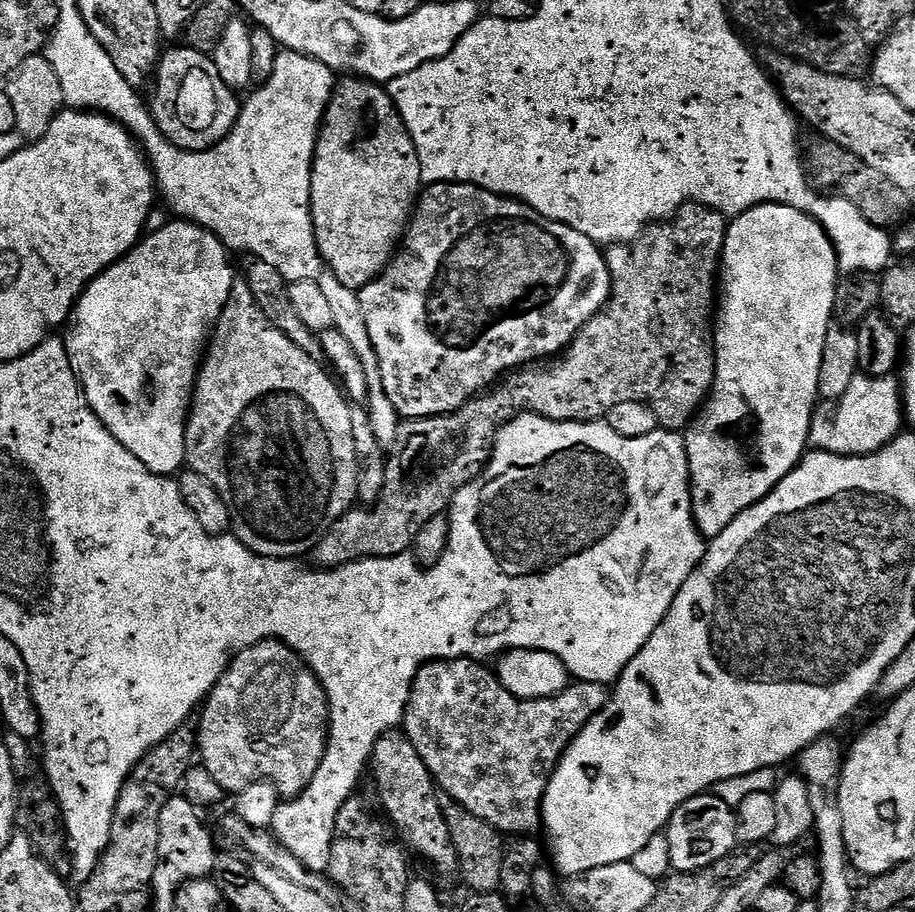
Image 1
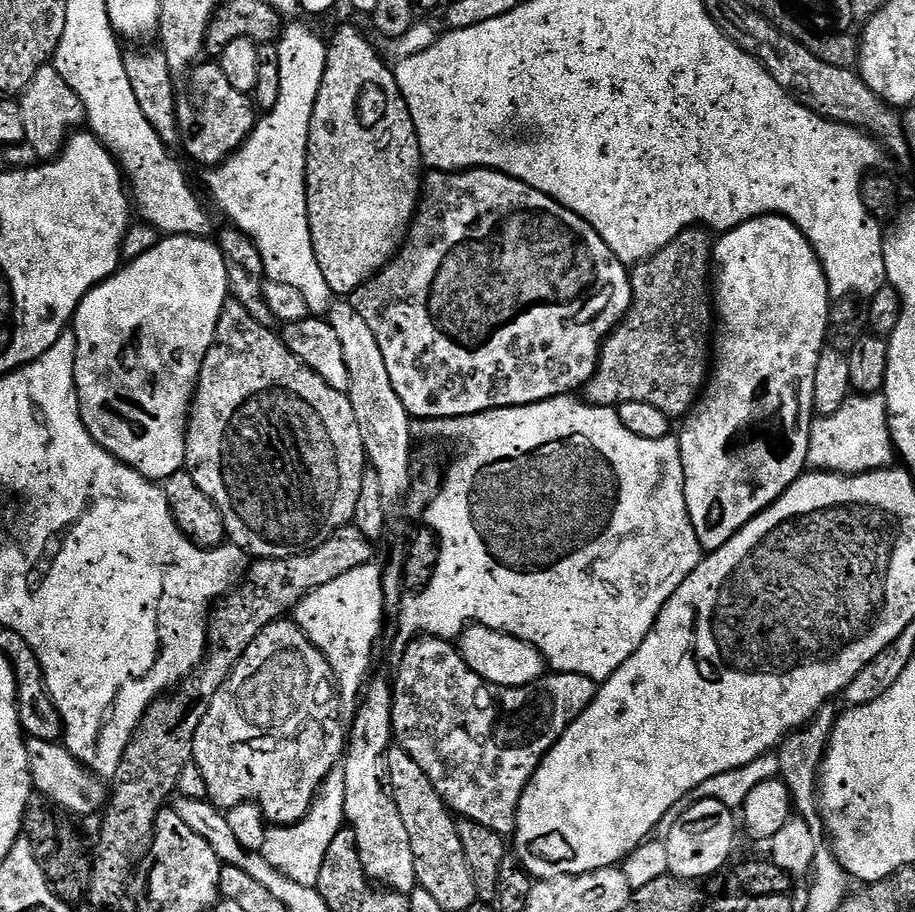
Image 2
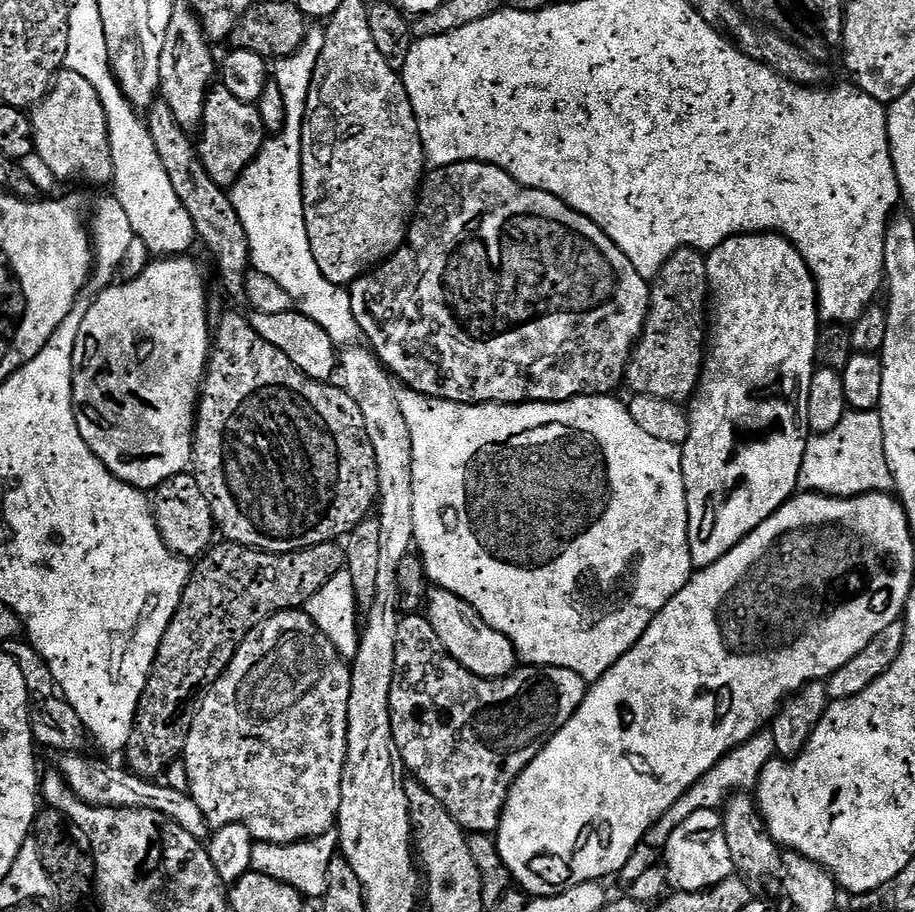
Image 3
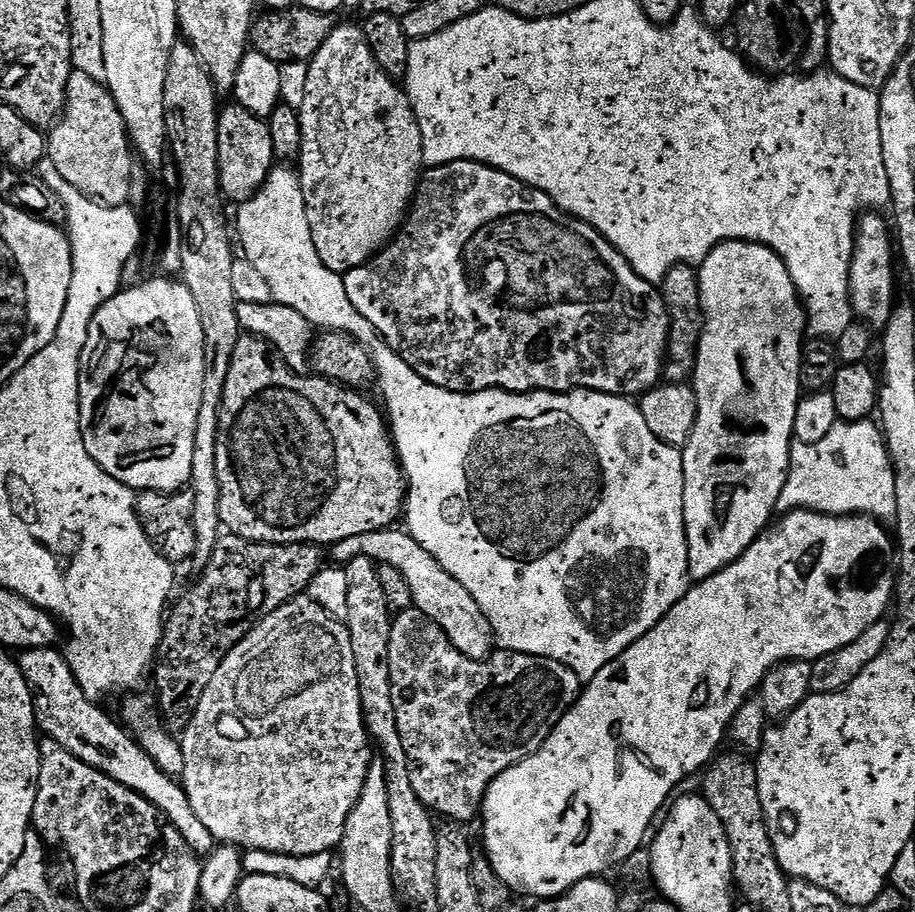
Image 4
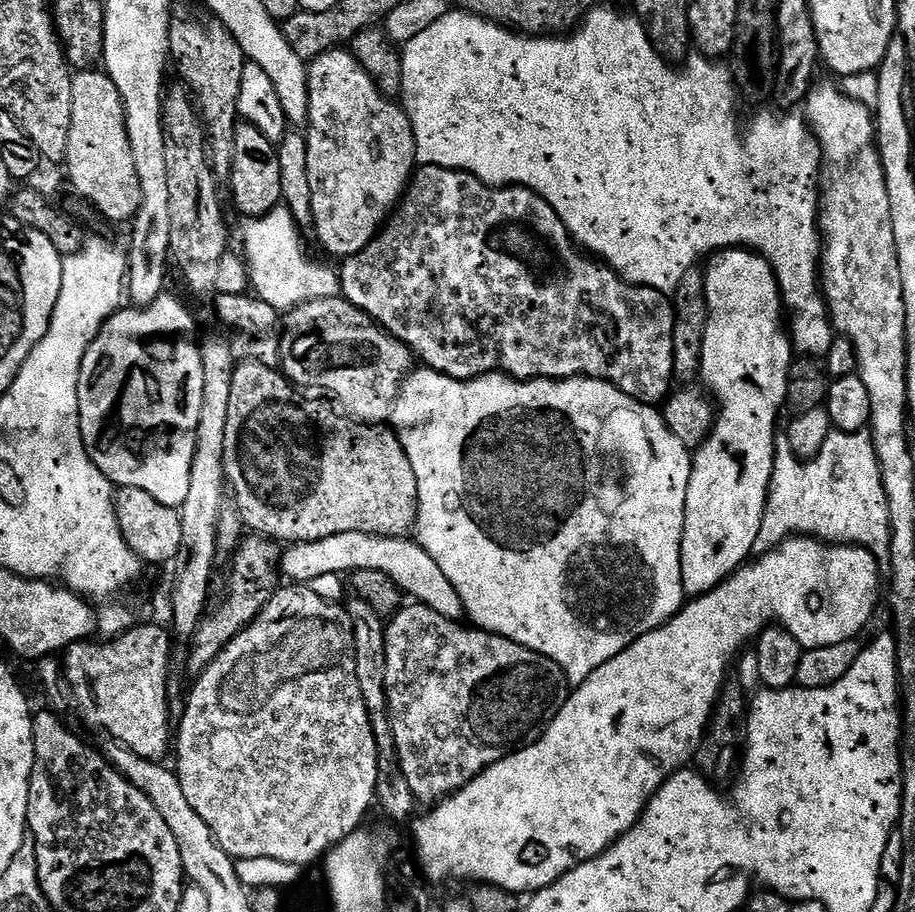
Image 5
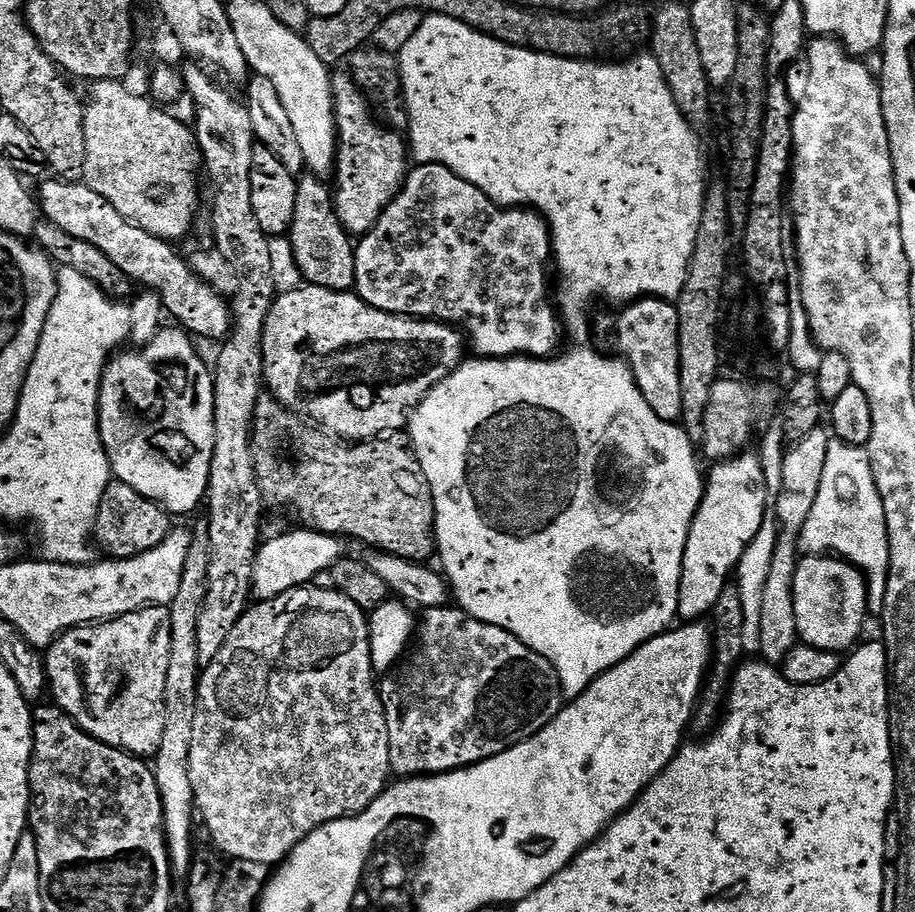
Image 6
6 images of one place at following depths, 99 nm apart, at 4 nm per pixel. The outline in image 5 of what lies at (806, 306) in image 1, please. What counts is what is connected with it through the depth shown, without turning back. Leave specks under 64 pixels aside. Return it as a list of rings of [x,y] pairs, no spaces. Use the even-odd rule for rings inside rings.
[[[739,246],[721,251],[712,262],[706,268],[704,280],[708,325],[700,351],[700,369],[705,382],[716,391],[714,400],[718,405],[718,419],[708,439],[695,449],[692,478],[687,490],[682,586],[688,598],[714,591],[753,555],[774,474],[778,435],[776,419],[788,398],[788,375],[794,363],[794,349],[786,331],[784,297],[780,295],[780,284],[771,264],[759,252]]]

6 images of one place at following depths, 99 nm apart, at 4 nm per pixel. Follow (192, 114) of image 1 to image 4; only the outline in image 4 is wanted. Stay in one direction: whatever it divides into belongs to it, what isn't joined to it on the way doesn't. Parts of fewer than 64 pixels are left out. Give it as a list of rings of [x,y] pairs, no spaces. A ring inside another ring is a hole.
[[[229,104],[229,108],[220,108],[218,118],[218,170],[223,199],[233,200],[233,205],[239,206],[259,194],[278,161],[274,154],[274,141],[270,139],[267,119],[256,116],[241,104]]]

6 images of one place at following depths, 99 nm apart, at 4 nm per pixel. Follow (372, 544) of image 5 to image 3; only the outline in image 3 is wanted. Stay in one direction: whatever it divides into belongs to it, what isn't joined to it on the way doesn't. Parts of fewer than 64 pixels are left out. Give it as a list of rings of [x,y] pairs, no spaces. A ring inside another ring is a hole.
[[[436,588],[426,601],[426,615],[434,626],[434,634],[438,634],[442,646],[446,646],[450,658],[466,666],[470,674],[478,674],[478,678],[497,680],[516,671],[518,657],[510,638],[490,627],[480,617],[478,610],[474,610],[470,602],[458,598],[458,594],[450,594],[445,588]]]

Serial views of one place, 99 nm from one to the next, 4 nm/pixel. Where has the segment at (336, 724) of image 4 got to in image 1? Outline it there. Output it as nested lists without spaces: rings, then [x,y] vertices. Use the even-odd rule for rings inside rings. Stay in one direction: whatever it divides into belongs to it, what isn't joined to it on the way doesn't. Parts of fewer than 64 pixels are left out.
[[[263,640],[249,648],[243,648],[241,652],[236,653],[232,658],[224,675],[220,681],[212,687],[212,691],[208,693],[202,704],[200,716],[200,728],[198,727],[198,760],[204,765],[204,769],[210,774],[210,778],[214,778],[214,782],[218,782],[218,786],[224,788],[225,793],[235,794],[240,792],[247,784],[253,784],[259,780],[269,780],[276,787],[276,791],[281,797],[291,798],[297,796],[306,788],[310,782],[310,778],[314,778],[314,774],[318,770],[318,766],[324,757],[324,747],[328,744],[328,699],[324,694],[324,688],[320,684],[320,680],[310,669],[307,664],[301,660],[293,648],[288,648],[281,640]]]

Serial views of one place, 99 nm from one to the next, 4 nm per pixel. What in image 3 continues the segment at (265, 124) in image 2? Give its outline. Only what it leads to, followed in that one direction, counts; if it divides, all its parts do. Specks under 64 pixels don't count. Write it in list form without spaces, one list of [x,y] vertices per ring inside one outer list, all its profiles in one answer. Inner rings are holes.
[[[309,27],[302,46],[285,60],[274,64],[274,78],[286,98],[286,123],[282,131],[269,135],[254,162],[240,175],[230,190],[232,205],[246,226],[246,238],[252,251],[252,268],[274,278],[286,294],[290,294],[295,311],[318,322],[337,346],[356,346],[362,333],[354,318],[354,306],[350,302],[347,287],[330,282],[318,270],[314,262],[314,250],[310,250],[310,238],[304,221],[304,199],[300,177],[302,154],[302,126],[306,114],[306,98],[310,94],[310,82],[314,78],[314,66],[324,45],[324,28]]]

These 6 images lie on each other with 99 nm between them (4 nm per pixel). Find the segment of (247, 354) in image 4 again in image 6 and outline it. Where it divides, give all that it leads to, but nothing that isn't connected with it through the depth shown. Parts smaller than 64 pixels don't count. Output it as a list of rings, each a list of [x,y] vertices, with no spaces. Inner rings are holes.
[[[261,395],[256,403],[254,416],[252,419],[252,461],[254,462],[254,474],[260,487],[260,495],[264,497],[269,505],[276,508],[289,508],[298,519],[301,525],[309,529],[326,532],[330,536],[347,538],[353,536],[356,540],[361,540],[364,544],[369,544],[372,550],[379,550],[389,556],[400,556],[403,560],[413,562],[428,562],[433,559],[436,552],[436,511],[434,510],[434,498],[428,485],[426,474],[422,470],[420,463],[416,461],[416,453],[410,447],[410,440],[404,434],[389,434],[381,436],[375,440],[363,442],[345,442],[323,430],[313,426],[307,419],[301,418],[297,413],[291,412],[279,401],[273,399],[271,395]]]

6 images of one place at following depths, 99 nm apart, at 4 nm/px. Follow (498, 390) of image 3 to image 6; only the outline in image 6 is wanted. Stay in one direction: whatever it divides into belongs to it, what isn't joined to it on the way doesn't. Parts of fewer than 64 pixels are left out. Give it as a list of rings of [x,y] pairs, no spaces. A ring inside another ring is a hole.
[[[416,164],[405,175],[404,182],[400,186],[400,193],[391,200],[385,207],[384,213],[378,218],[378,222],[372,227],[369,232],[365,232],[363,236],[359,237],[358,243],[355,245],[356,250],[356,287],[354,289],[357,296],[361,298],[370,306],[374,306],[383,312],[392,312],[395,316],[415,316],[421,320],[439,320],[441,324],[451,324],[453,326],[462,326],[466,333],[467,343],[470,345],[477,357],[480,358],[511,358],[514,356],[526,356],[529,358],[548,358],[553,355],[561,347],[560,332],[562,336],[562,320],[558,315],[557,309],[554,307],[554,300],[548,297],[548,268],[550,272],[550,261],[553,259],[552,255],[552,233],[548,231],[548,222],[540,215],[539,212],[527,207],[517,206],[515,208],[505,208],[499,204],[489,200],[486,194],[482,194],[482,190],[478,190],[478,186],[474,186],[466,178],[462,178],[458,174],[454,174],[454,170],[450,170],[445,164]],[[641,298],[623,305],[624,308],[613,322],[604,316],[595,321],[594,336],[600,339],[599,347],[604,350],[612,349],[619,359],[628,365],[636,385],[642,390],[646,402],[650,402],[650,410],[663,420],[679,421],[684,416],[682,402],[682,378],[680,377],[680,356],[678,350],[678,330],[680,315],[676,304],[671,300],[659,298]]]

